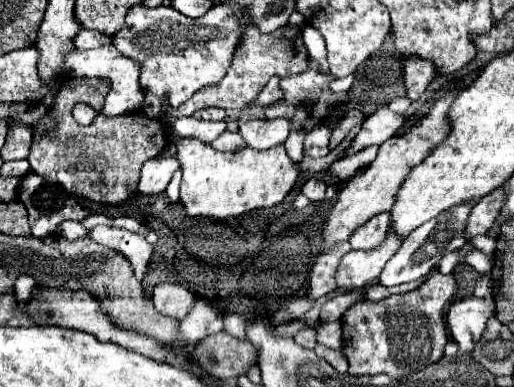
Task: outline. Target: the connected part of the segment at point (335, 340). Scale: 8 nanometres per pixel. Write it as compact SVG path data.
M339 324L319 326L319 344L325 344L327 348L339 348L341 346L341 326Z

